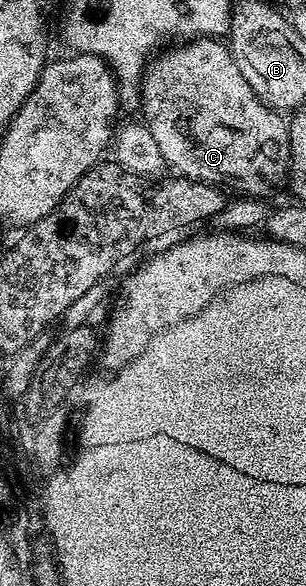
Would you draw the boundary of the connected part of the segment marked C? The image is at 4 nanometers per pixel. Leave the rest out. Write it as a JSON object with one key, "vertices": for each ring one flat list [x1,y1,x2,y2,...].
{"vertices":[[195,38,170,47,159,51,147,63,140,81,140,109,146,115,144,123,156,146,160,146,160,154,164,154,167,165,187,180,235,188,243,197,266,198,281,184,283,187,290,171,287,121,281,120,278,117,281,115,271,110,254,93,252,86,248,86,248,78,240,74,240,66,236,66,229,47,218,38]]}

